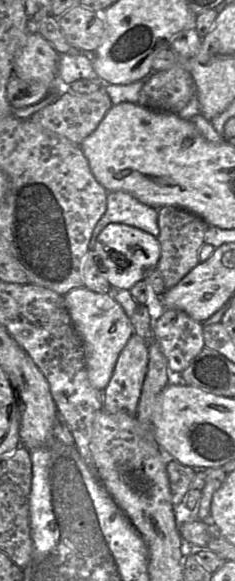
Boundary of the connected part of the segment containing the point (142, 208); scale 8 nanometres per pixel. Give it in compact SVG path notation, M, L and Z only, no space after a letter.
M124 191L108 192L107 208L96 224L88 249L95 247L96 240L104 227L110 223L130 225L158 237L158 209L141 203Z

